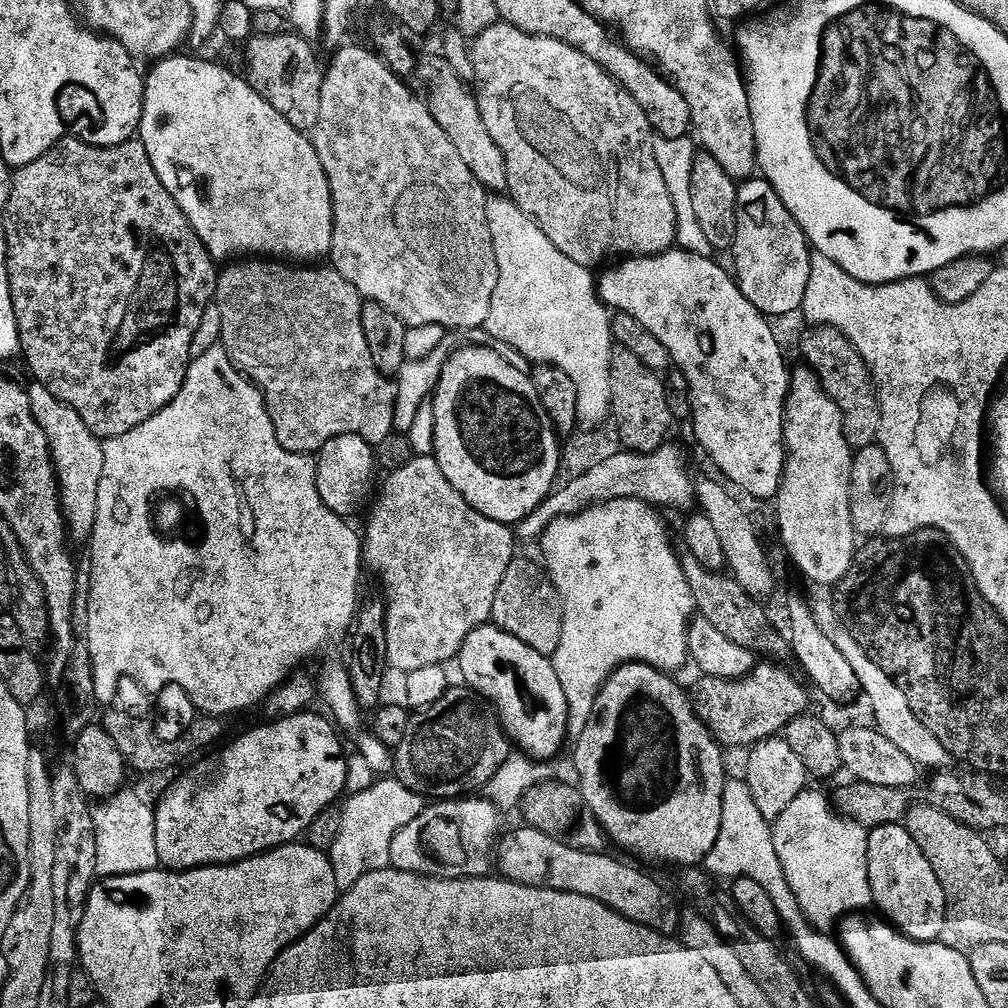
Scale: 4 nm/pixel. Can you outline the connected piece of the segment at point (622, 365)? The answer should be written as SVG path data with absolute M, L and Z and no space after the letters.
M631 346L612 349L612 406L611 415L616 416L620 427L620 440L630 452L657 452L669 437L668 427L672 424L672 408L664 393L664 384L659 375L640 360Z

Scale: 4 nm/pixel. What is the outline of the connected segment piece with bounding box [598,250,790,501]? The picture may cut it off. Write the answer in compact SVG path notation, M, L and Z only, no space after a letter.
M665 250L655 254L636 254L631 258L624 258L619 261L613 272L608 272L604 277L598 280L598 295L609 309L619 311L618 313L625 316L631 316L642 326L646 326L652 334L654 334L662 346L666 346L666 350L673 354L679 354L689 348L692 352L700 352L700 356L696 356L684 368L684 376L688 379L688 388L692 391L692 416L696 419L696 436L700 439L700 444L706 451L712 455L712 460L733 480L736 484L748 488L748 492L752 496L757 496L760 500L771 501L776 493L780 490L780 482L784 479L784 466L786 463L786 449L784 447L784 405L788 402L788 386L790 383L790 367L784 361L784 352L780 349L780 344L776 341L776 336L772 333L769 317L763 312L758 311L752 303L742 294L739 284L724 268L719 268L715 264L715 259L700 257L696 253L690 253L683 250Z

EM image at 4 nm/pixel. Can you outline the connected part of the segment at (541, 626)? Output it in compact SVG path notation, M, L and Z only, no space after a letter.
M523 558L513 560L502 578L502 586L498 586L498 594L494 594L492 620L497 628L526 642L534 650L551 654L555 652L562 634L564 608L560 605L560 593L551 576L537 564Z

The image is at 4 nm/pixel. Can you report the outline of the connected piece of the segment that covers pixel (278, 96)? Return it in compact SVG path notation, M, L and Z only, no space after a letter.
M292 30L272 32L269 36L256 34L246 44L248 83L259 96L270 102L270 106L274 106L274 110L278 110L278 114L282 114L282 118L286 118L286 122L290 122L290 126L303 133L315 128L318 110L322 110L325 69L322 64L320 68L320 60L311 46L307 39Z

